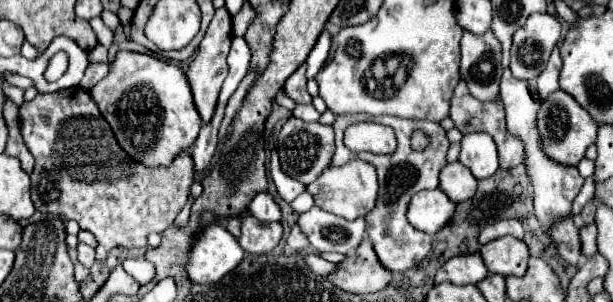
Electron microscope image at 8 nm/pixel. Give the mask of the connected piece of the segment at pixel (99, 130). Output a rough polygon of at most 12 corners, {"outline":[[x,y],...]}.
{"outline":[[81,86],[19,104],[39,212],[97,260],[145,248],[195,181],[135,162]]}

